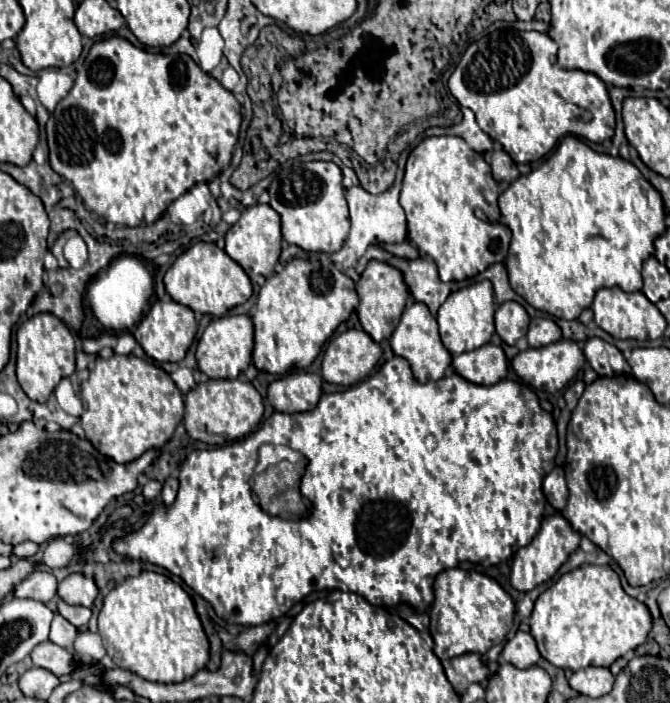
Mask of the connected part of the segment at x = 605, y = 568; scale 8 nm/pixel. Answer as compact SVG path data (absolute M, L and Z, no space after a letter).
M585 565L561 575L535 601L529 619L539 653L555 667L579 671L583 667L609 667L627 651L645 643L651 631L651 613L629 597L609 565Z

